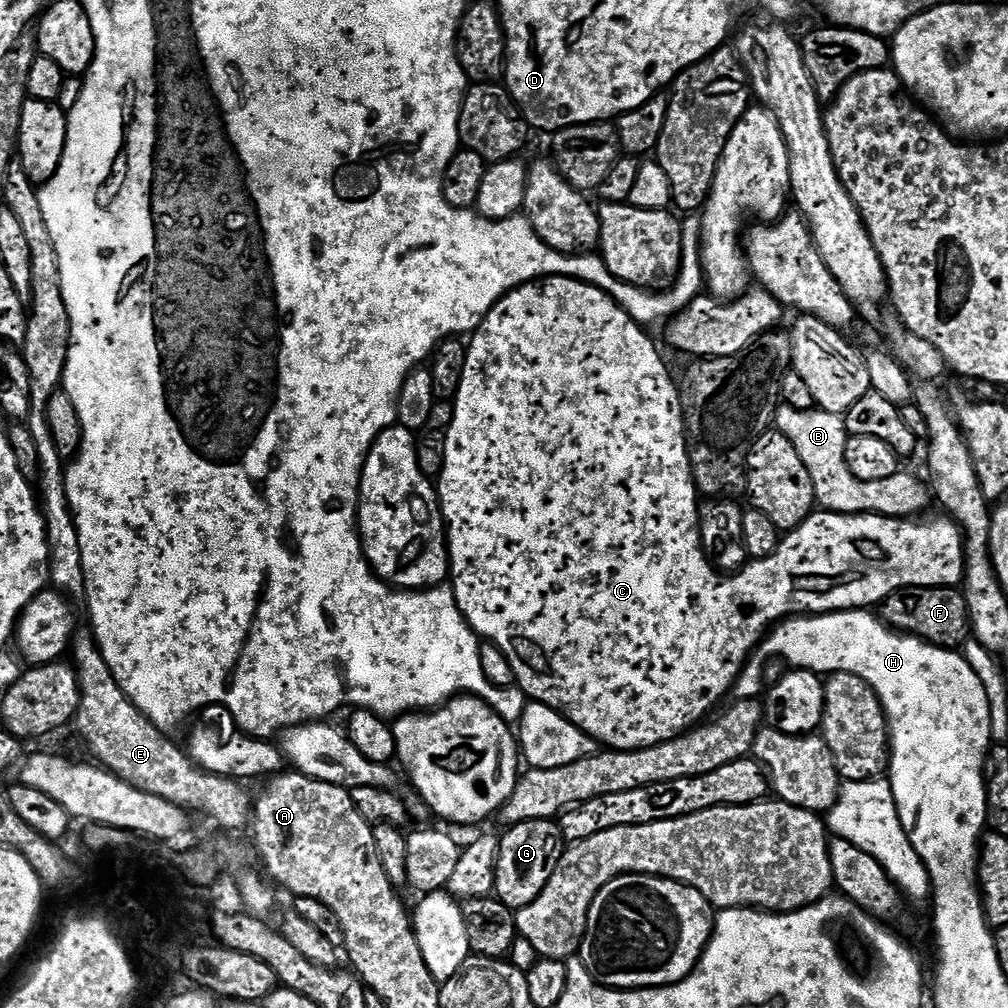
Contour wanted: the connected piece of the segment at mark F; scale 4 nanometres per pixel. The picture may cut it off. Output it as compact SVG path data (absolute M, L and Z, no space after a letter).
M900 588L891 592L884 603L879 605L878 615L889 628L910 636L917 636L928 644L937 644L939 648L959 649L964 641L969 639L970 625L968 622L968 607L964 601L963 591L954 588Z

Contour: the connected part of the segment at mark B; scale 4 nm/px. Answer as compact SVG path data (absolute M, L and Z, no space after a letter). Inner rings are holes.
M781 403L774 412L774 428L793 443L799 458L806 466L813 482L815 503L829 512L845 512L848 516L859 516L872 512L875 516L899 516L916 518L925 511L930 500L930 488L907 470L895 472L890 478L878 482L862 482L850 474L846 466L844 446L849 435L844 428L844 417L835 416L833 412L823 412L821 408L794 410L790 405ZM780 407L780 409L779 409ZM921 511L921 512L920 512ZM920 512L920 513L919 513Z

